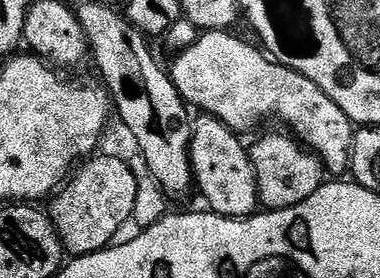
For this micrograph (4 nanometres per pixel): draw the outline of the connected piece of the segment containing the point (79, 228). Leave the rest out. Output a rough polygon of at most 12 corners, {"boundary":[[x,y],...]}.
{"boundary":[[91,155],[48,201],[71,258],[132,221],[129,160]]}

